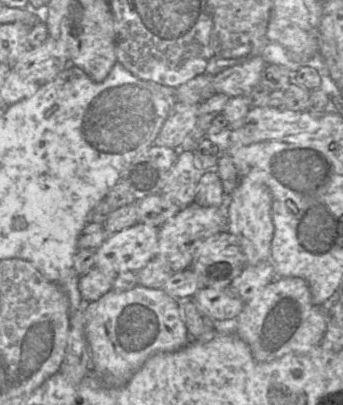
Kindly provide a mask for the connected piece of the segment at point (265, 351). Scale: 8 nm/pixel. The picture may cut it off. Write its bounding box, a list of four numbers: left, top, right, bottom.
[236,277,325,362]

